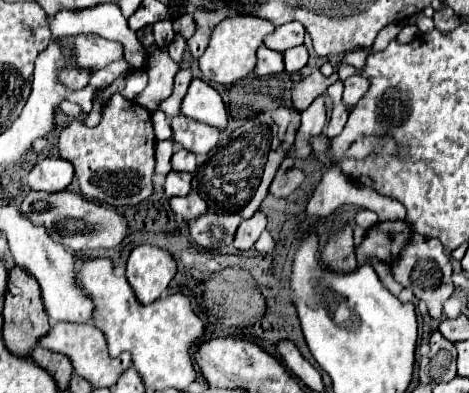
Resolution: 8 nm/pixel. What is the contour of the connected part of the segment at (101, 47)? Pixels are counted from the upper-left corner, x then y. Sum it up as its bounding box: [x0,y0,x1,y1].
[69,36,123,68]

